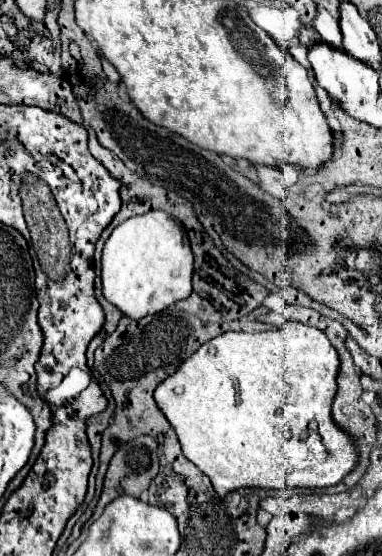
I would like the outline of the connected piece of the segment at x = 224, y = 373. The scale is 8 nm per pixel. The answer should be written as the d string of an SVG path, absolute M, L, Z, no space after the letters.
M289 321L279 329L261 331L261 333L243 333L243 331L229 331L223 333L205 345L201 345L179 369L175 375L167 377L157 389L155 389L155 403L159 405L161 413L169 419L173 425L179 443L183 447L185 457L195 463L213 483L217 493L223 497L225 493L239 489L239 487L267 487L267 489L287 489L287 487L331 487L337 485L357 463L357 445L351 437L345 437L337 425L333 425L331 417L331 403L333 403L333 383L337 379L339 371L339 355L335 347L329 343L327 335L315 327Z

